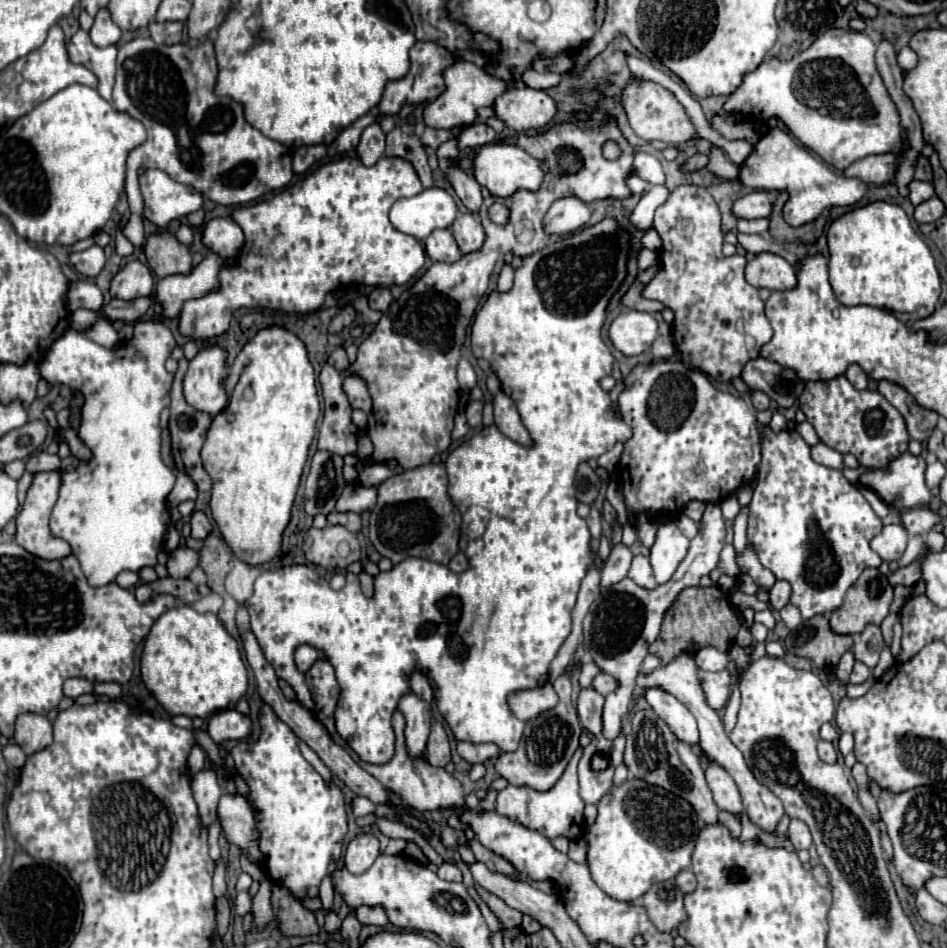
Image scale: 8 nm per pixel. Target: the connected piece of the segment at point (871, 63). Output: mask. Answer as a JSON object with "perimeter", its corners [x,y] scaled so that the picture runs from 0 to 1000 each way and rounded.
{"perimeter":[[[878,30],[871,38],[865,38],[852,53],[842,57],[833,65],[823,65],[818,61],[808,63],[797,76],[789,78],[782,93],[774,97],[766,110],[766,118],[793,124],[795,129],[808,129],[810,124],[823,124],[829,133],[859,160],[863,160],[873,173],[884,179],[892,179],[901,171],[918,162],[945,162],[945,173],[951,169],[951,160],[960,154],[954,146],[949,118],[937,99],[937,93],[924,70],[924,44],[903,32]]]}

